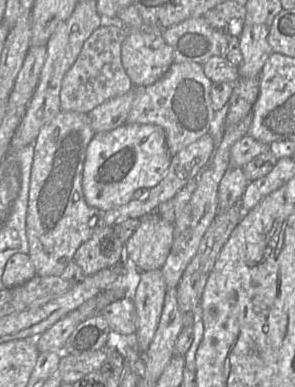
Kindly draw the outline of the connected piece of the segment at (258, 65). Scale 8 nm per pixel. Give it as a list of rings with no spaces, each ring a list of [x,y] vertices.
[[[243,21],[239,34],[242,62],[239,66],[239,77],[259,77],[263,66],[272,54],[267,36],[269,27],[264,24],[247,24]]]

